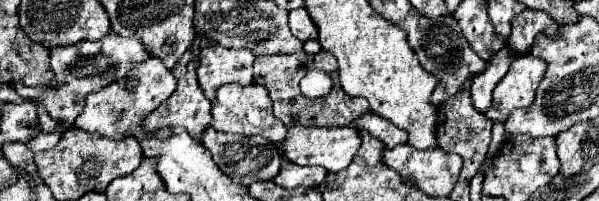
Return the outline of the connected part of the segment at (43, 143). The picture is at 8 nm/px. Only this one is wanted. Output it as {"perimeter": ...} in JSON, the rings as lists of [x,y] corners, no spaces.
{"perimeter":[[[41,132],[37,138],[33,138],[27,146],[29,146],[29,150],[33,150],[33,152],[41,152],[41,150],[49,150],[49,148],[53,148],[57,142],[59,142],[59,138],[61,138],[61,134],[45,134],[45,132]]]}

